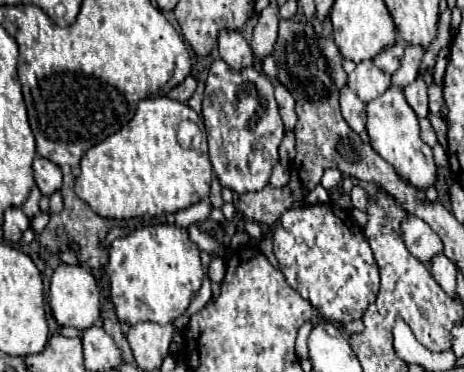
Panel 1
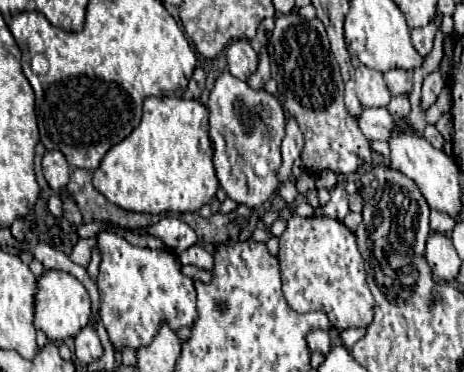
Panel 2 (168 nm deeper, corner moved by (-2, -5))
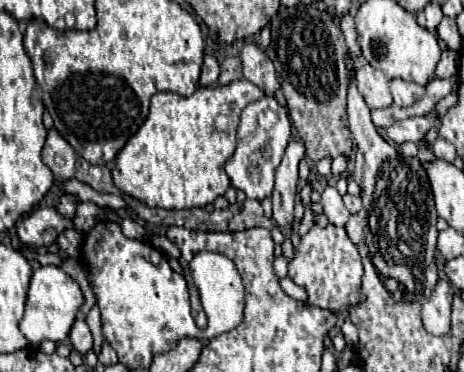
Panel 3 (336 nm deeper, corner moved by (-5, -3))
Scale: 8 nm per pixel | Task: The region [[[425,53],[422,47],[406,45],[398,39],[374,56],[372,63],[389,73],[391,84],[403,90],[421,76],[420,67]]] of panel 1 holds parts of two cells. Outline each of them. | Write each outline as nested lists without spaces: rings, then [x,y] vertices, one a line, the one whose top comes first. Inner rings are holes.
[[[398,39],[397,42],[384,47],[377,56],[374,56],[372,63],[374,66],[379,67],[381,71],[385,71],[385,73],[392,76],[400,66],[401,58],[404,56],[404,47],[406,47],[406,44]]]
[[[406,45],[400,66],[392,75],[391,84],[403,90],[410,83],[416,82],[416,79],[421,76],[420,67],[425,53],[422,47]]]

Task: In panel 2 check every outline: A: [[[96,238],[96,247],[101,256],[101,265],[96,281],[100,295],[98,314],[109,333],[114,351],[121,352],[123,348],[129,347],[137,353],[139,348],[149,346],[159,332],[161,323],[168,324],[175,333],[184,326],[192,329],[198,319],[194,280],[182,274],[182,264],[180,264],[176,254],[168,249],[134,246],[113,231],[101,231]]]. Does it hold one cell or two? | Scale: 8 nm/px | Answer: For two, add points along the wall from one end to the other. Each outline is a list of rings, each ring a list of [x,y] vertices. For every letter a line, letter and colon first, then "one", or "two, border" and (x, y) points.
A: one

